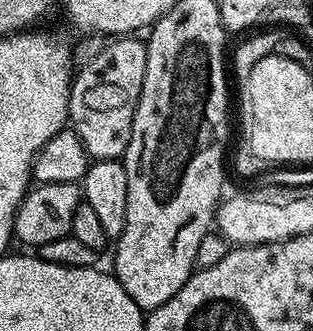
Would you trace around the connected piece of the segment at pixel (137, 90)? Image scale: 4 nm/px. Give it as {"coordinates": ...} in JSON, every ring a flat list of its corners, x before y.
{"coordinates":[[139,35,112,38,101,52,96,52,75,73,68,99,68,124,82,138,92,160,120,160,130,142,130,130,138,98,142,94,142,78,146,78,147,43]]}

